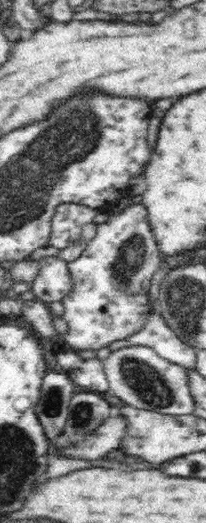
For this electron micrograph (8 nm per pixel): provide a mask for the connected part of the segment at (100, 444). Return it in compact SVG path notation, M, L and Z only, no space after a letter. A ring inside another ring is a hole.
M117 413L108 417L93 433L86 439L82 446L64 447L55 445L55 452L60 452L65 457L75 459L101 459L113 449L121 448L121 441L125 439L129 422L126 415Z

